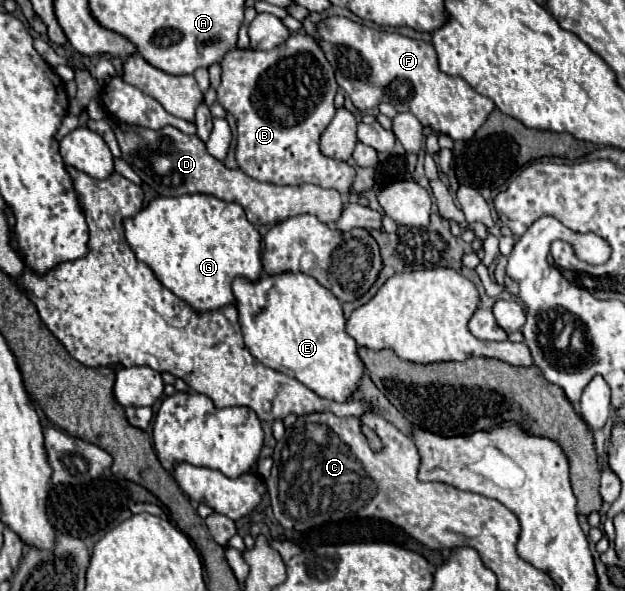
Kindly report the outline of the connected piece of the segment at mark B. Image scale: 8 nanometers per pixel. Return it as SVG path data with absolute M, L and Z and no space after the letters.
M295 34L289 36L285 44L267 52L235 48L225 54L221 68L223 76L217 88L217 100L237 120L235 160L239 168L259 182L311 182L321 188L335 188L347 196L355 178L355 168L331 160L319 150L319 134L337 112L333 106L337 82L317 42L307 34Z

